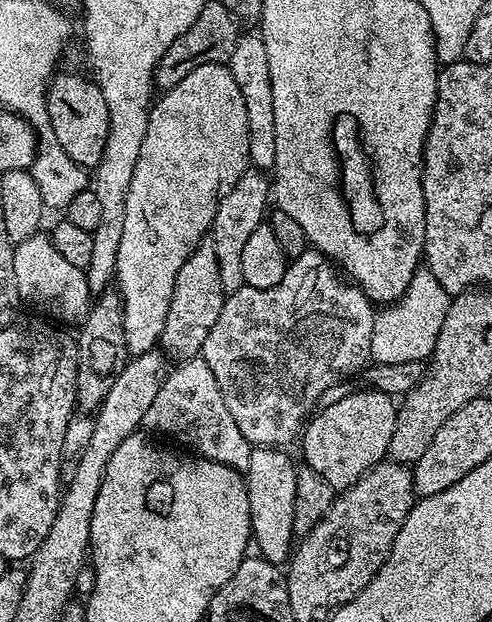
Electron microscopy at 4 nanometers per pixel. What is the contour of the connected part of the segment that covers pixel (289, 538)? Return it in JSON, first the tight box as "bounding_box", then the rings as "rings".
{"bounding_box":[244,447,298,566],"rings":[[[253,447],[249,450],[249,467],[244,470],[249,504],[249,532],[252,544],[259,547],[261,556],[273,565],[284,566],[295,545],[295,483],[298,466],[281,447]]]}

